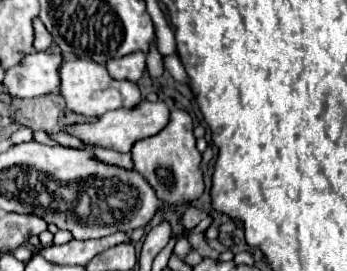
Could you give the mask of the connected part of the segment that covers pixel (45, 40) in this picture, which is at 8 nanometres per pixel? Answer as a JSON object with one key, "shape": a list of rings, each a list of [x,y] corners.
{"shape":[[[34,19],[34,49],[36,51],[46,51],[52,45],[52,37],[42,25],[40,19]]]}

